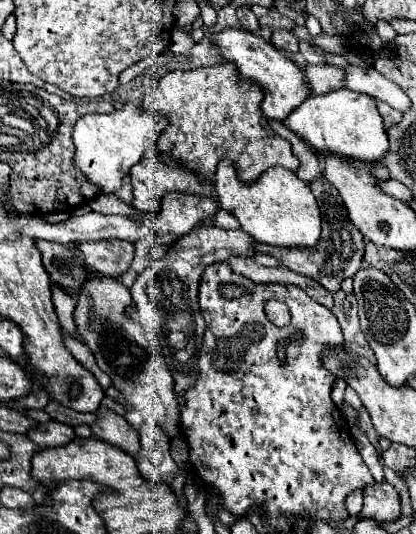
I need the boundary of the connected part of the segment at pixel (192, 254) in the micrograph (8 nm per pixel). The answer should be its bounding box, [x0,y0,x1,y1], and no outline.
[131,225,257,409]

